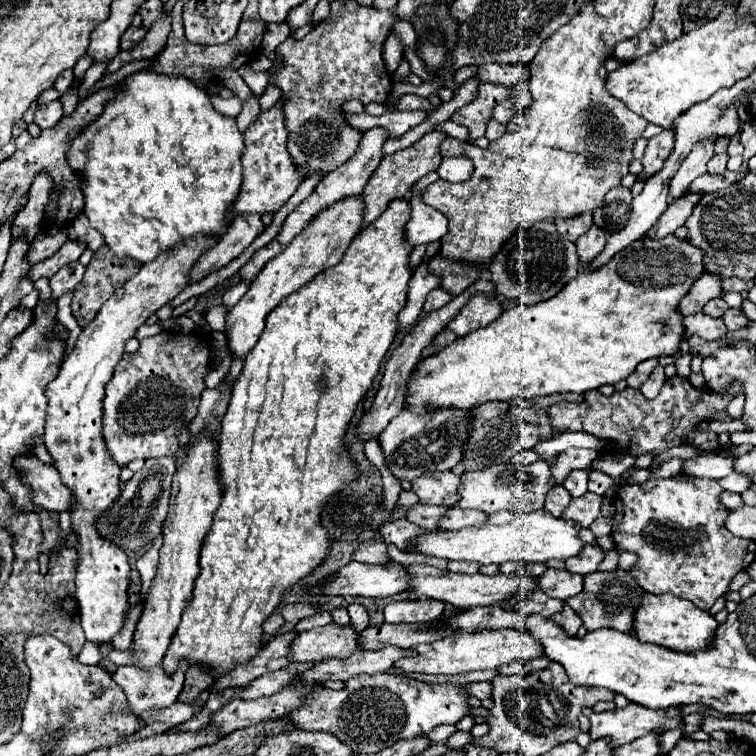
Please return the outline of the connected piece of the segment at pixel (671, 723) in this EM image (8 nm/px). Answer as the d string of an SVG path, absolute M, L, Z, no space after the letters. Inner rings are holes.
M628 703L622 709L592 713L590 715L592 727L588 733L592 739L610 737L612 747L620 747L642 735L652 733L658 727L662 727L664 731L678 729L682 725L682 719L684 719L684 715L682 715L680 707L652 711L644 705Z

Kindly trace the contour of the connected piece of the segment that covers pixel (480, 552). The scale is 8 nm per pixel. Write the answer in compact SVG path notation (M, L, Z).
M500 511L490 515L488 525L480 529L462 529L462 531L432 531L416 539L414 549L420 549L426 555L436 555L444 559L464 559L476 561L480 565L504 563L504 561L522 561L522 563L540 563L550 559L568 559L578 555L584 549L580 539L582 527L576 521L554 517L548 511L532 513L510 513Z

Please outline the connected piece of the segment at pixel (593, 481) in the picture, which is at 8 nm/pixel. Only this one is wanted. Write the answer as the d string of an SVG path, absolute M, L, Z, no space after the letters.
M590 469L590 483L588 483L588 491L594 491L596 495L604 495L606 489L612 485L612 477L608 477L606 473L598 471L598 469Z

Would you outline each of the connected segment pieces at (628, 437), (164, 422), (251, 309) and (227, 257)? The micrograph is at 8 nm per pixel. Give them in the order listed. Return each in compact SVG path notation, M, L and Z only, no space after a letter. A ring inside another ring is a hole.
M675 375L672 379L666 379L664 389L652 401L648 401L638 389L628 389L628 387L624 391L614 391L610 397L604 397L598 391L588 391L582 395L584 401L580 403L562 401L552 405L548 413L556 429L586 431L608 441L614 441L614 437L622 437L626 443L618 443L618 447L632 455L642 455L642 453L658 455L660 451L678 445L678 443L668 443L678 435L678 431L680 431L680 443L682 439L686 439L690 445L712 451L720 447L716 433L694 431L694 425L716 419L716 415L724 413L728 401L738 393L742 393L740 385L732 385L730 395L720 395L716 391L698 391L690 385L688 379Z
M162 331L160 335L146 337L140 341L136 353L124 353L120 363L116 365L114 377L106 385L104 397L104 417L102 417L102 435L112 455L114 463L126 467L132 459L150 459L172 455L176 451L176 433L196 417L196 409L200 403L200 393L204 389L204 375L210 369L210 349L208 337L202 331L194 331L194 335L178 335Z
M348 197L344 201L338 201L336 205L318 213L312 219L312 223L306 229L302 229L280 255L272 257L264 265L264 269L258 273L258 277L250 283L246 295L226 315L224 333L226 333L228 349L230 349L232 357L244 359L254 349L260 333L264 331L266 315L284 297L292 295L294 291L298 291L300 287L310 283L318 273L334 267L342 259L346 247L350 245L350 241L354 239L354 235L360 229L360 221L362 221L362 201L360 201L360 197L352 197L352 199Z
M244 213L236 217L230 229L220 237L220 241L210 247L190 269L190 285L202 281L202 277L220 271L232 259L236 259L260 233L264 231L260 213Z

